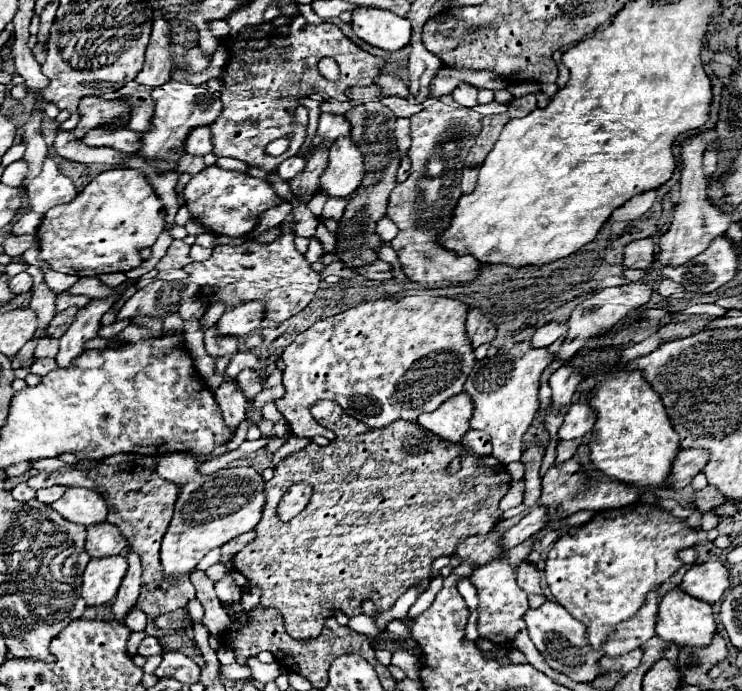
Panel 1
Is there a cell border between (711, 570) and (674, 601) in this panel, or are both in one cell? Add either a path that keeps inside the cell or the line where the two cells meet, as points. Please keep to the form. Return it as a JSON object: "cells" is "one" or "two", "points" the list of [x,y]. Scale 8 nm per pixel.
{"cells":"two","points":[[677,588],[680,588],[681,592],[689,594],[689,596],[695,597],[696,599],[701,599],[702,601],[708,602],[710,605],[713,605]]}

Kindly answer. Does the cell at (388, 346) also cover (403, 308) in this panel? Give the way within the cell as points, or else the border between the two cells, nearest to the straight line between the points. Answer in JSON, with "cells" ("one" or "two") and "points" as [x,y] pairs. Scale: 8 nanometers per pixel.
{"cells":"one","points":[[395,327]]}

